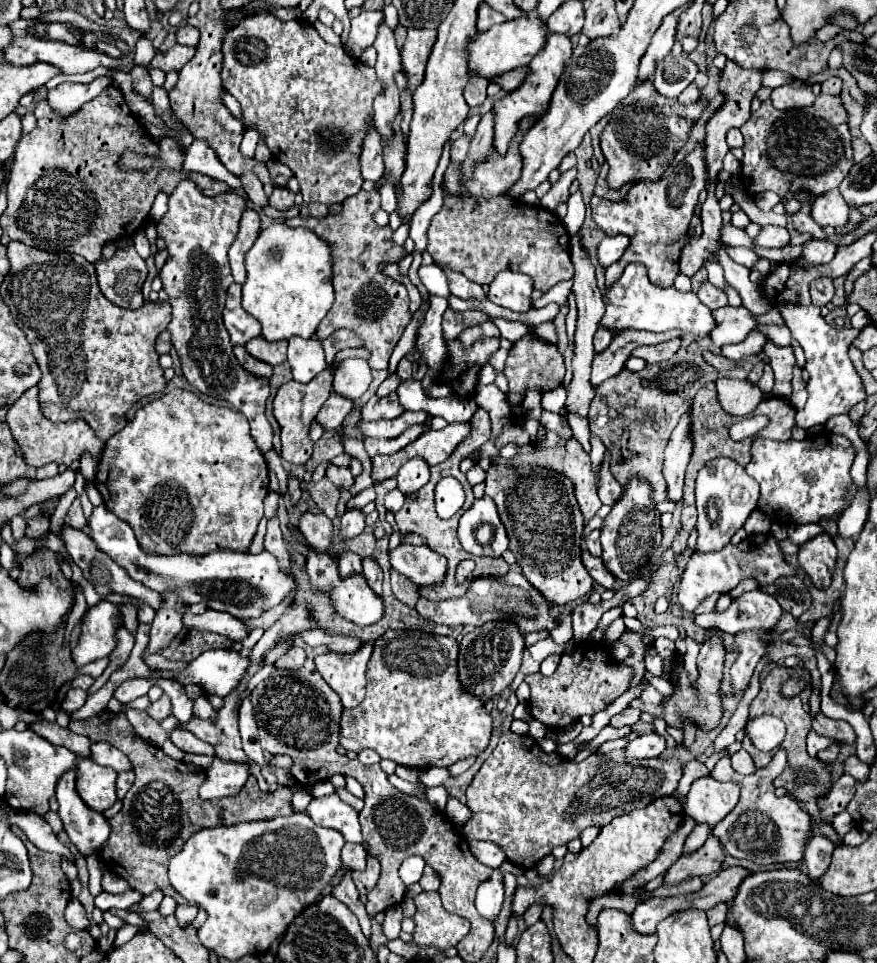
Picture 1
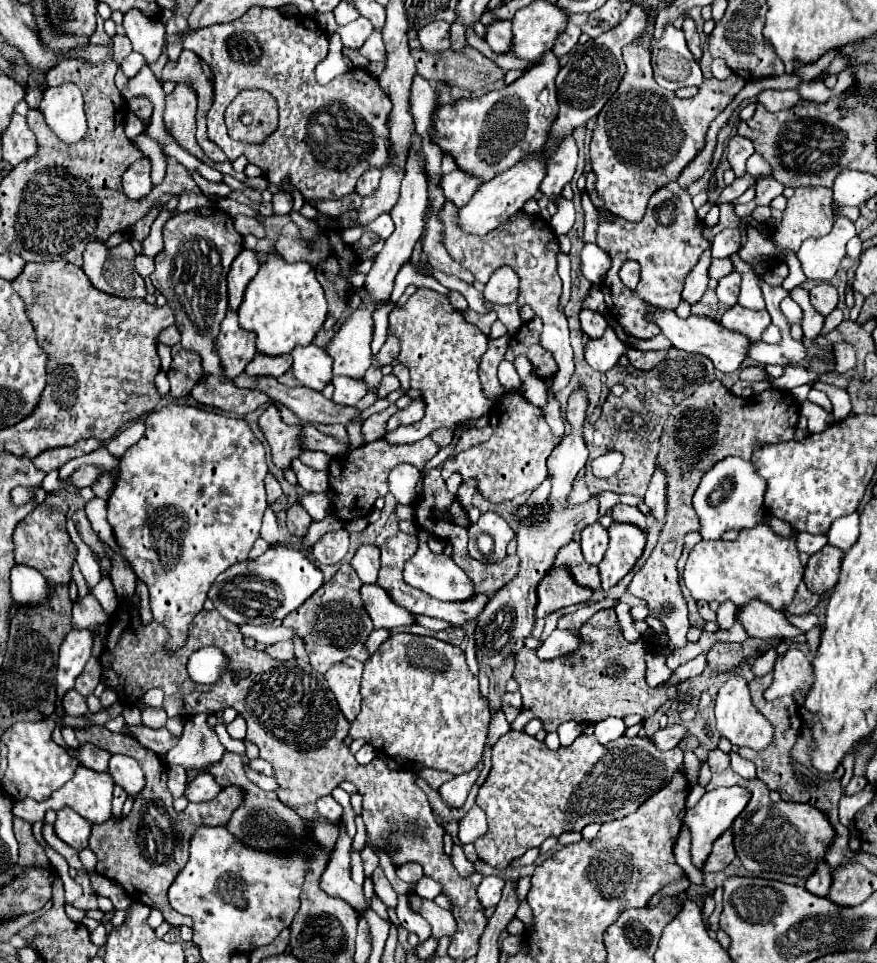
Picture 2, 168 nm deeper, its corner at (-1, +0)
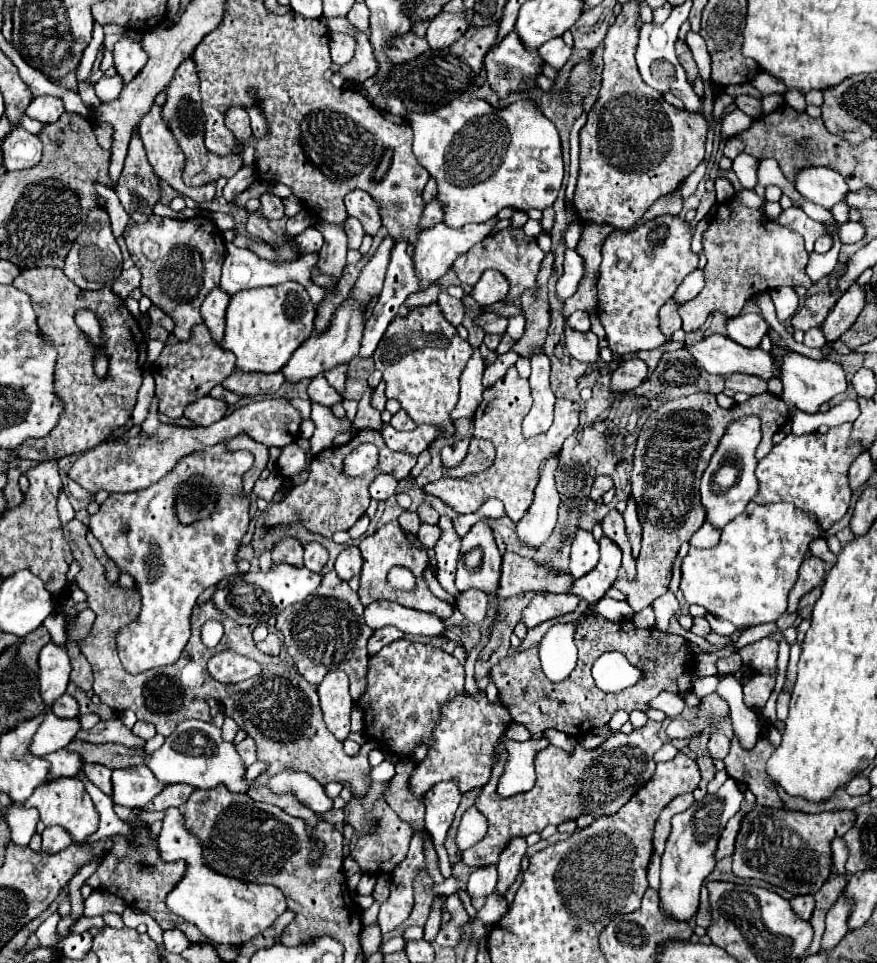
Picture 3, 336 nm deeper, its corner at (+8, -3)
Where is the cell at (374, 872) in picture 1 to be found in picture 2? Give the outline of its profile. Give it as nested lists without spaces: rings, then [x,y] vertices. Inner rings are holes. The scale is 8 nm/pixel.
[[[365,846],[363,852],[361,852],[361,856],[363,856],[363,866],[365,866],[365,876],[371,876],[373,870],[379,866],[379,856],[377,856],[375,848]]]

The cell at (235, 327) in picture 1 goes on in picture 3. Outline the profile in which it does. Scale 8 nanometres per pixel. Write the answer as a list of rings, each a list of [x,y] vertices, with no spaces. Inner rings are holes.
[[[204,323],[192,329],[190,341],[186,343],[166,343],[158,361],[152,365],[152,377],[156,379],[156,397],[158,411],[170,419],[182,417],[186,405],[196,401],[212,391],[212,387],[220,385],[232,371],[236,369],[236,357],[220,343],[216,343]]]

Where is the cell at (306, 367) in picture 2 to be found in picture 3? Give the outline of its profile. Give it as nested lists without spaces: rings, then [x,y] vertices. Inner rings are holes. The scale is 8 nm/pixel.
[[[324,375],[310,379],[308,397],[310,397],[312,403],[320,403],[320,405],[326,405],[326,407],[330,407],[330,405],[334,405],[336,401],[340,401],[338,393],[334,393],[334,389],[330,389],[328,381],[324,379]]]

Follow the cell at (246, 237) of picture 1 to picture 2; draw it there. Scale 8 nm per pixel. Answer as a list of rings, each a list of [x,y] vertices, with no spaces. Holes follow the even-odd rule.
[[[241,250],[241,254],[235,258],[235,262],[231,264],[231,270],[227,274],[227,286],[229,286],[229,308],[237,310],[241,300],[243,300],[243,292],[249,284],[249,280],[257,274],[259,264],[255,260],[255,252],[251,250]]]

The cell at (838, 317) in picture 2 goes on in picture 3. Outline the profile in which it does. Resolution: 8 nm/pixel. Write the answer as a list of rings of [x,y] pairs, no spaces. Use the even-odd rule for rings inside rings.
[[[820,327],[808,329],[806,335],[804,335],[804,345],[806,347],[818,347],[818,349],[822,349],[826,345],[826,337],[824,337],[822,329]]]

